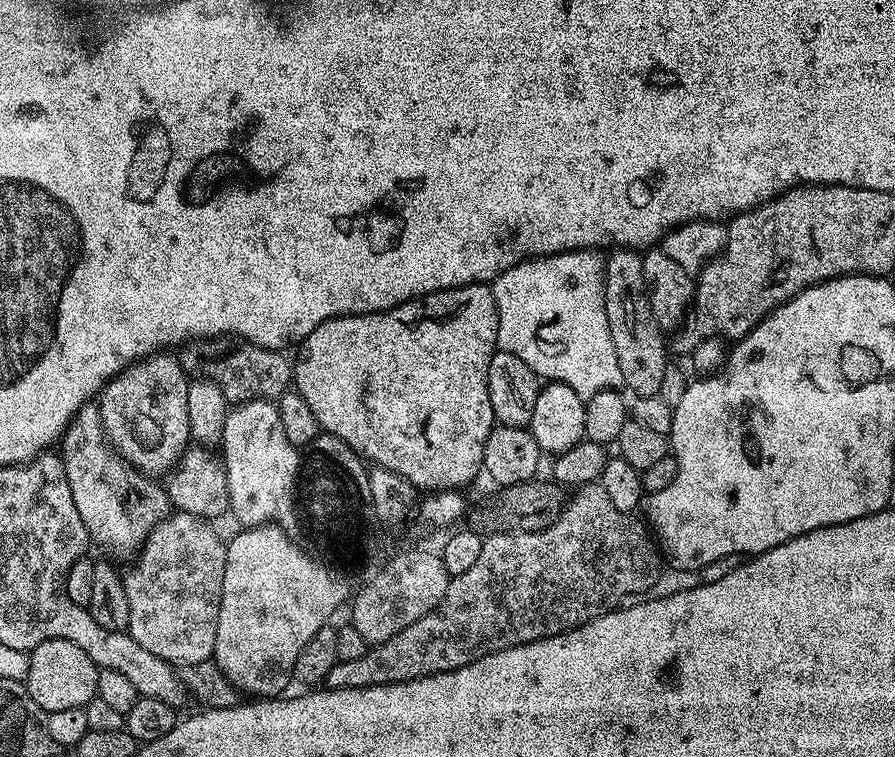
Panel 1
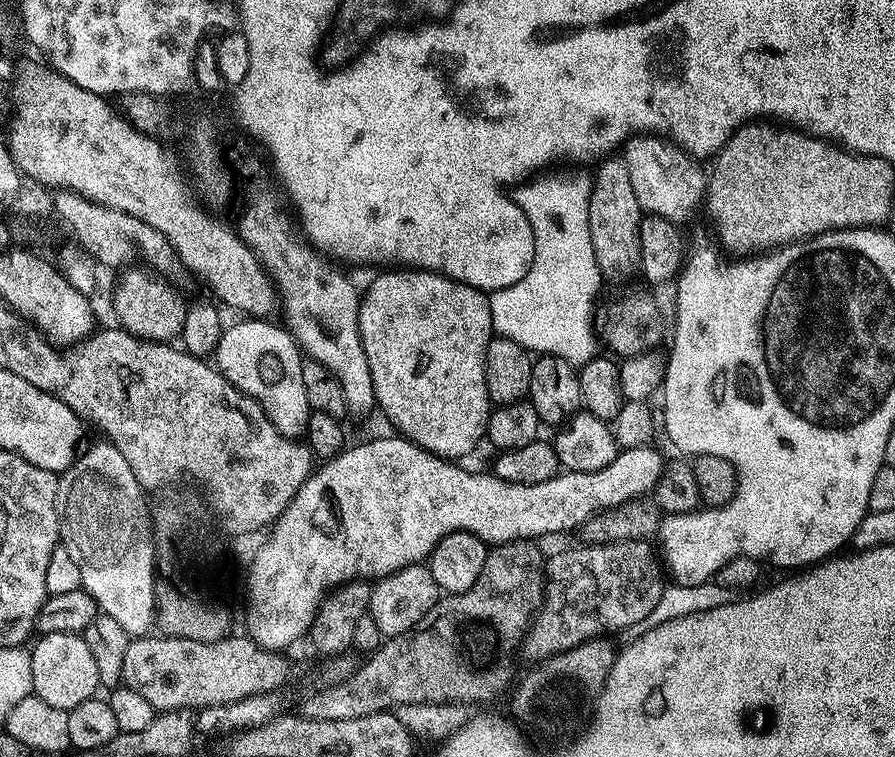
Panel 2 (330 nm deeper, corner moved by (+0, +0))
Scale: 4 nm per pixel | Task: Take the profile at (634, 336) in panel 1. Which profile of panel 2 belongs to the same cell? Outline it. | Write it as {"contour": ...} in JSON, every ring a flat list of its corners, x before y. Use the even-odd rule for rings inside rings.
{"contour":[[605,158,599,161,600,168,592,180,590,194,590,242,594,242,594,258,600,267,600,275,608,280,632,280,640,276,640,222,642,213,638,206,638,198,634,198,634,190,630,186,630,170,626,170,623,159]]}

